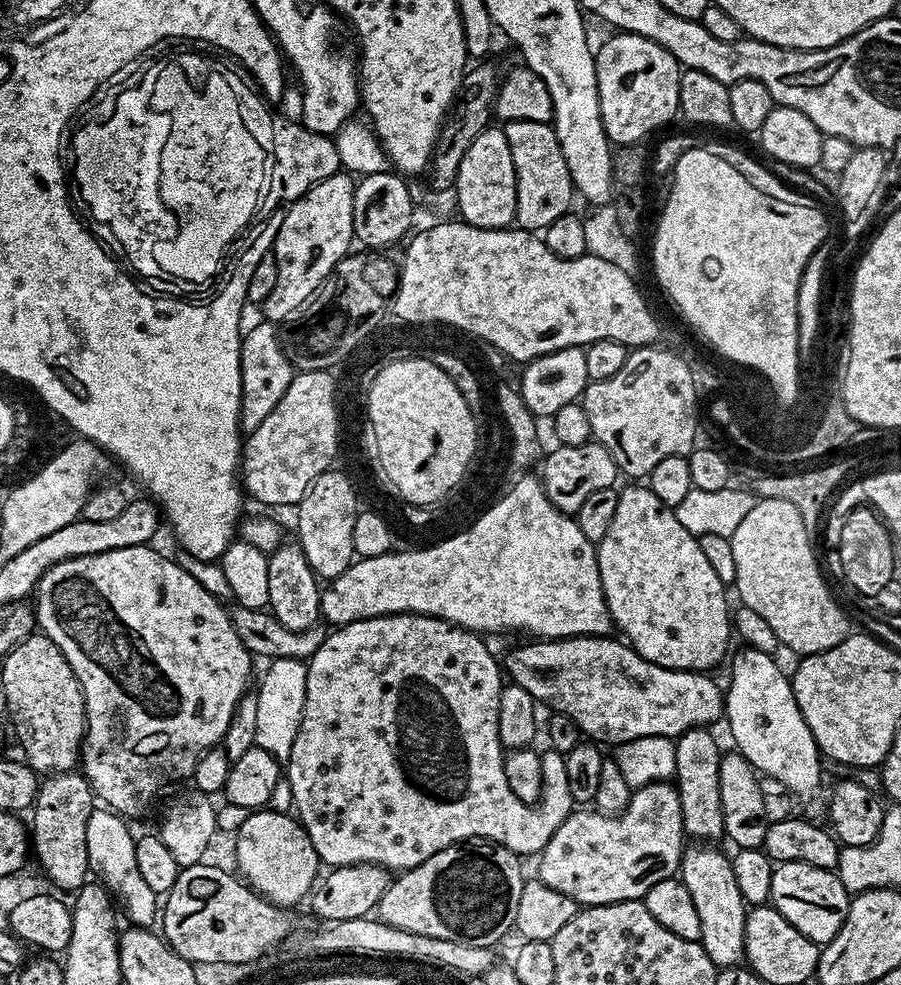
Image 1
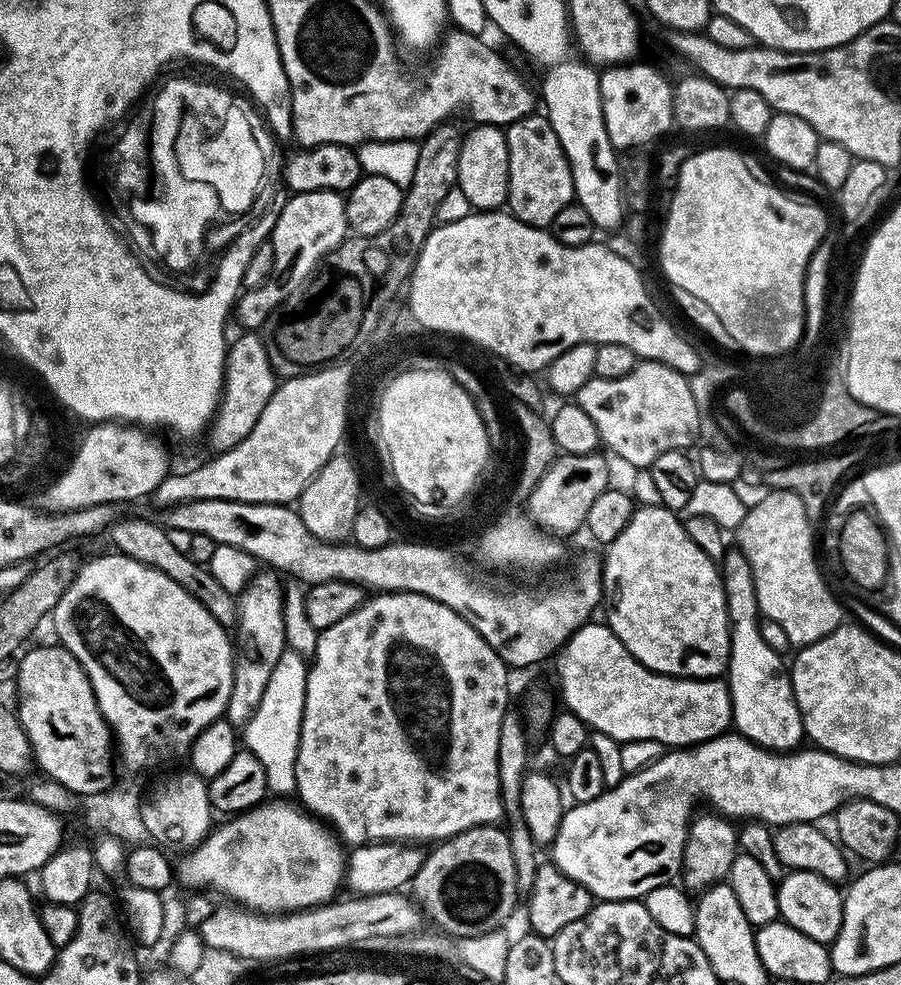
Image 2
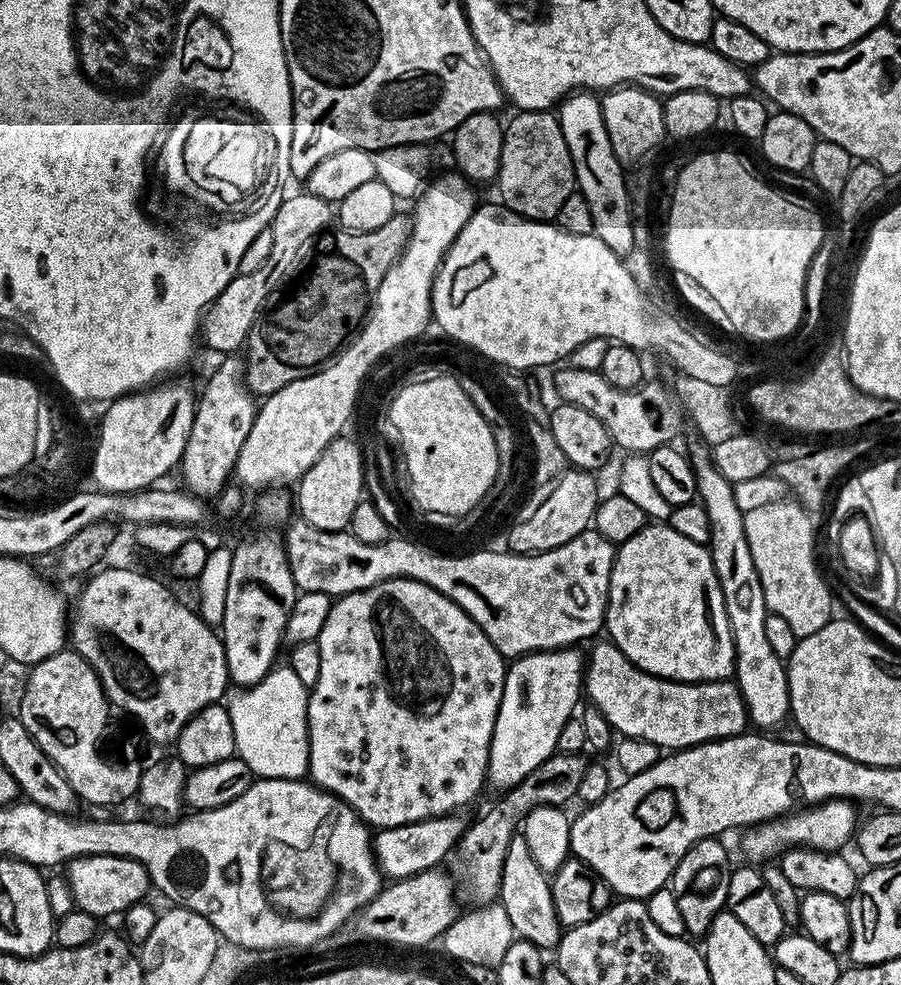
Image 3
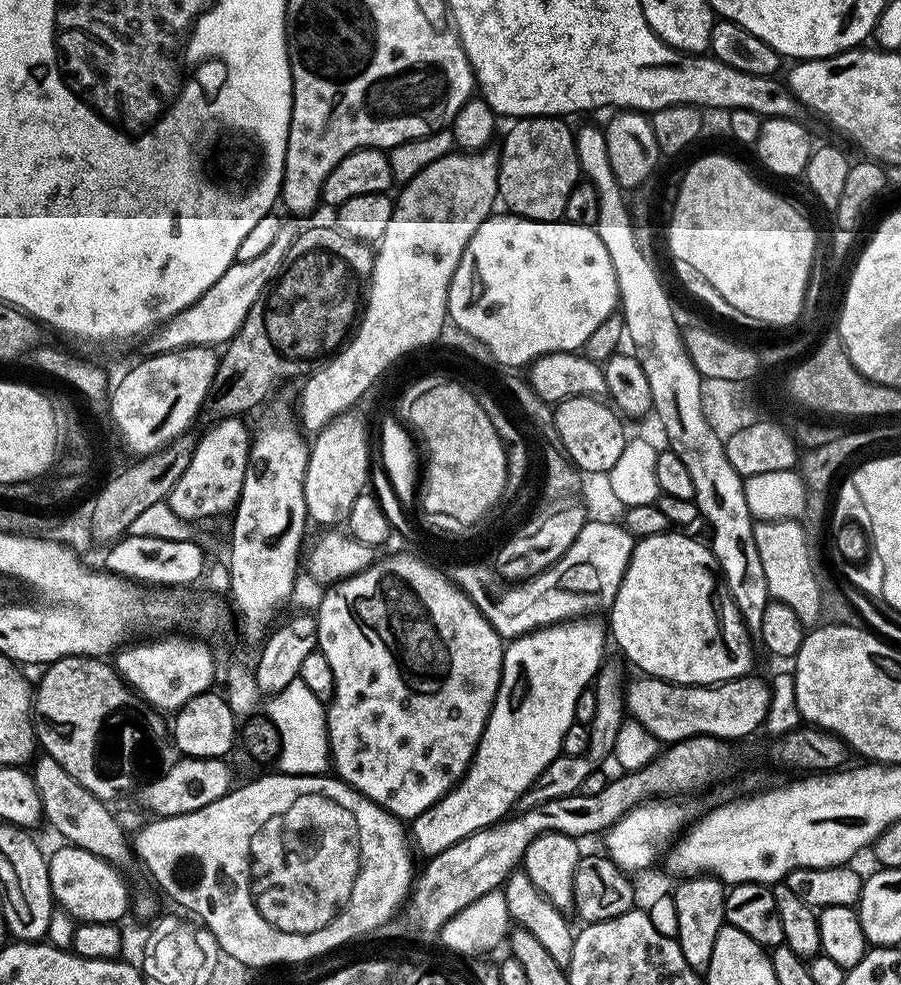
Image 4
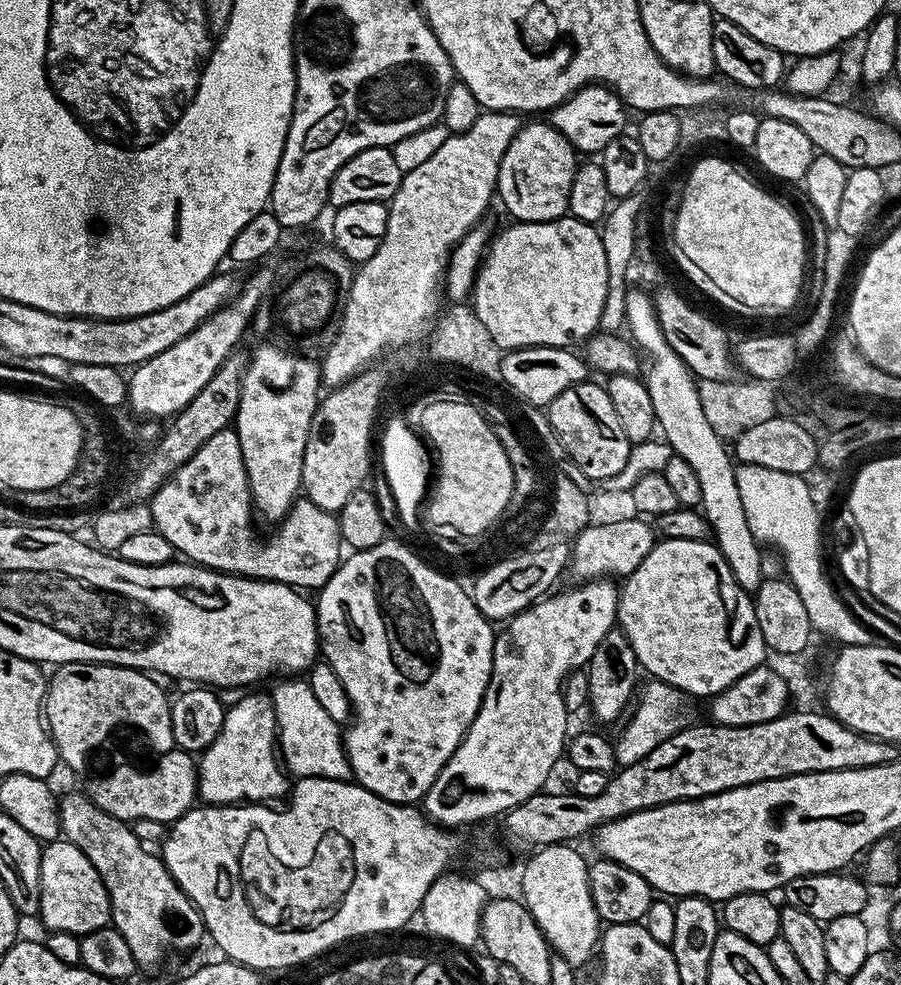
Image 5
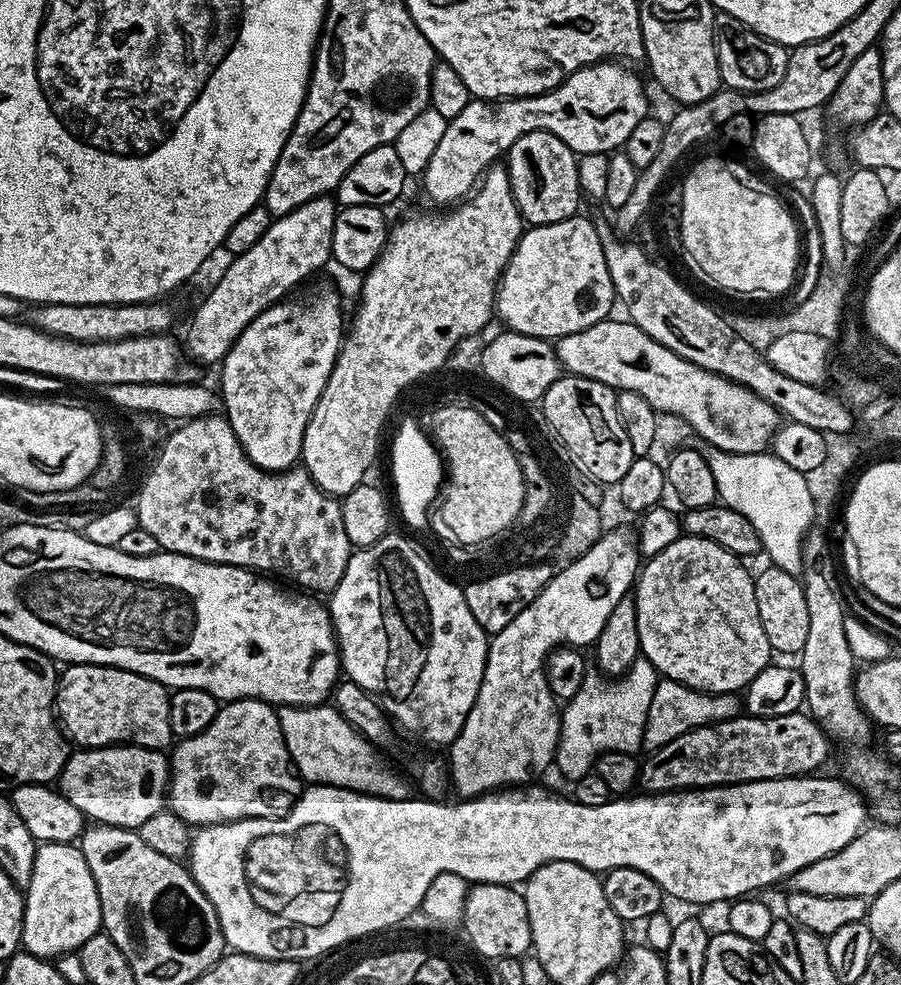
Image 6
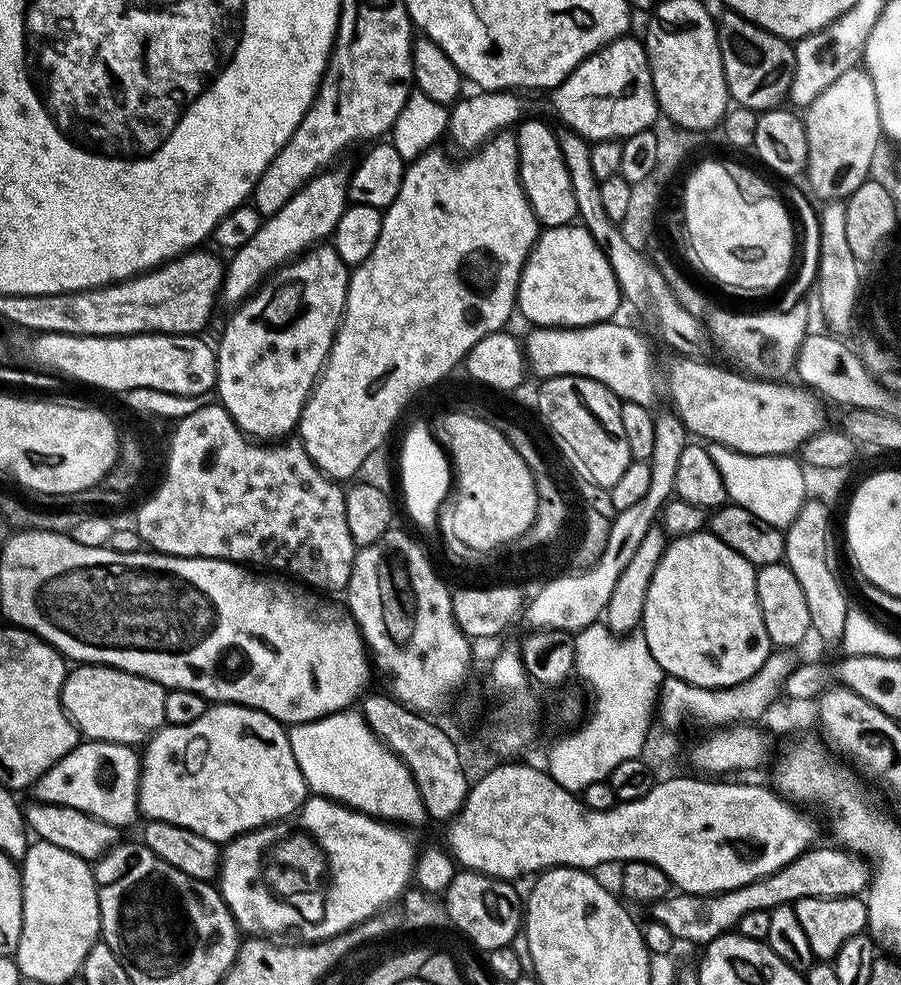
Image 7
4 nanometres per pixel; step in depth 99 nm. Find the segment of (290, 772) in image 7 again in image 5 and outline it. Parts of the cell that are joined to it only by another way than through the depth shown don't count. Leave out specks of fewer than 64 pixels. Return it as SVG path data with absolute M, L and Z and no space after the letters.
M260 690L249 691L252 692L249 696L242 697L233 708L231 705L225 711L218 738L199 753L196 791L205 805L263 804L289 795L290 780L278 759L276 711L272 697L267 691L256 691Z

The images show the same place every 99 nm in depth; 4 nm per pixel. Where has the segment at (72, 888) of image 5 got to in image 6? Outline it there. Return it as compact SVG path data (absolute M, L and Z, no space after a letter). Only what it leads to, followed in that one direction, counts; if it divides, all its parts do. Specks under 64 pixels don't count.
M40 844L36 849L34 870L30 874L24 901L24 929L20 935L23 951L41 958L64 956L77 951L86 941L94 938L101 928L98 890L94 886L90 866L86 866L86 858L80 853L79 847L76 844Z

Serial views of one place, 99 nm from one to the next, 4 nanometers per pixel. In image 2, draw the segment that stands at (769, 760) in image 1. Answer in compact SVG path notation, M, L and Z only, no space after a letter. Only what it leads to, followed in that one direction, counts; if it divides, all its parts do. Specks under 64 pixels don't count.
M739 550L725 551L722 561L722 579L724 581L724 597L728 607L728 633L730 634L730 654L726 669L728 693L732 695L732 722L735 731L753 740L758 746L769 748L771 752L790 752L801 747L805 739L804 723L792 693L792 677L789 669L782 661L781 653L770 650L762 638L760 629L760 607L754 590L754 574L750 570L750 562L746 562Z

